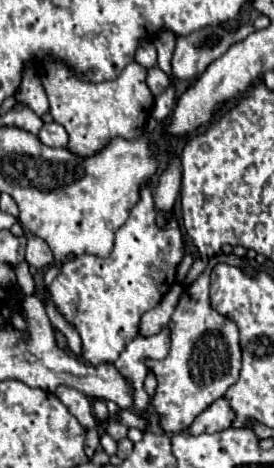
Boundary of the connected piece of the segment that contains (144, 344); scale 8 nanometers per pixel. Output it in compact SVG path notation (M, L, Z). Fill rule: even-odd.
M162 326L158 334L152 336L136 336L116 360L116 368L122 372L124 378L130 380L134 388L134 408L144 412L148 406L148 394L144 392L144 378L148 374L146 360L156 358L162 360L170 352L170 328Z

